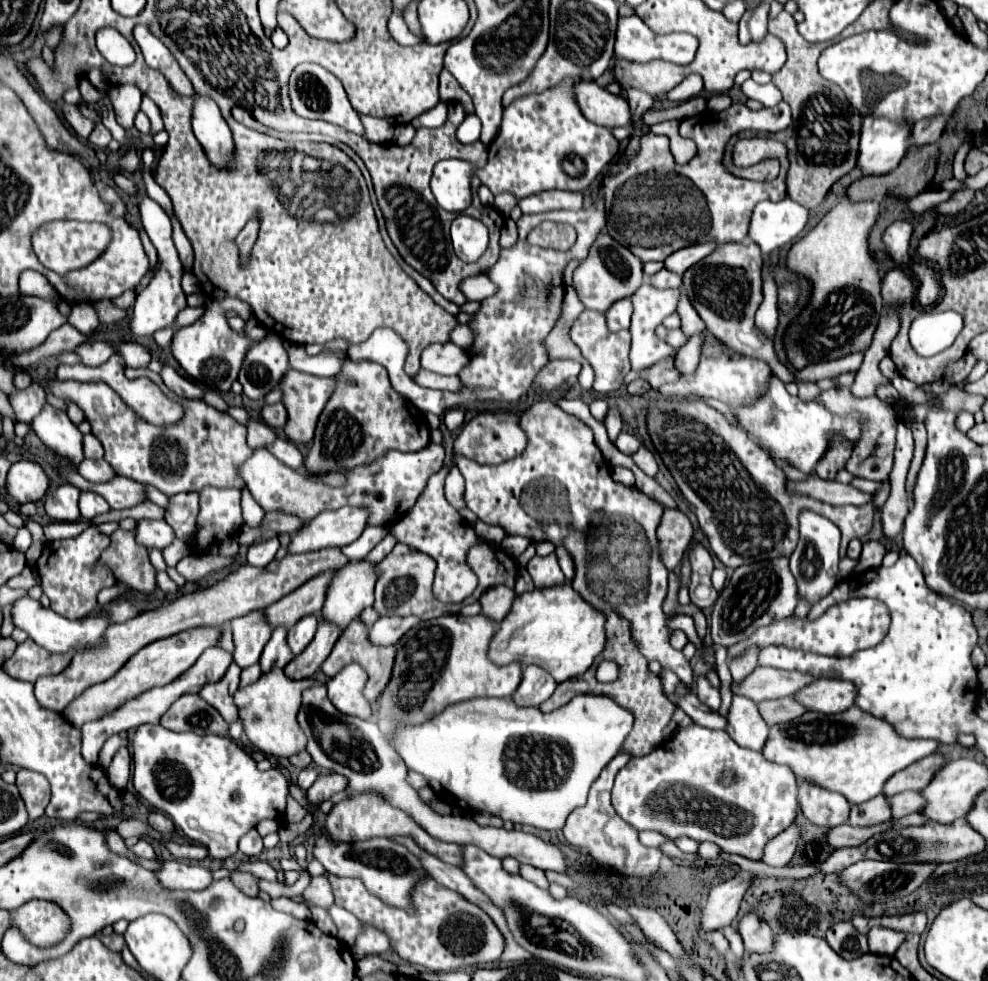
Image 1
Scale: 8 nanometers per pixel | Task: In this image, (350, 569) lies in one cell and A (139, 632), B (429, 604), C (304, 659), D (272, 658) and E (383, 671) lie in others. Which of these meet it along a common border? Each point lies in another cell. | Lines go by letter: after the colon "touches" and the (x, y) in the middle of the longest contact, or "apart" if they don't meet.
A: touches (343, 566)
B: touches (374, 585)
C: touches (332, 623)
D: apart
E: touches (348, 623)

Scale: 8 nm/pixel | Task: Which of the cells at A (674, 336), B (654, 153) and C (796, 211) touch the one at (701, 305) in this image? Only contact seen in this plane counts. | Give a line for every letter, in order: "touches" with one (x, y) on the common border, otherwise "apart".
A: apart
B: touches (733, 242)
C: touches (758, 246)

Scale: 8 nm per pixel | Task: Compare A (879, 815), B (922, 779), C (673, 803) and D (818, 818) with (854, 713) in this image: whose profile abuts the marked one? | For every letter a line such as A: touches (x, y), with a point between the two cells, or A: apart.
A: touches (867, 800)
B: touches (906, 767)
C: touches (780, 764)
D: touches (827, 789)

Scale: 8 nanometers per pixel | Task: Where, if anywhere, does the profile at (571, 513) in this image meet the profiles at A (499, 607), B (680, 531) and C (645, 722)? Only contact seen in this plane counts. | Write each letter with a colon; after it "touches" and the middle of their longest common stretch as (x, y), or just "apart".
A: apart
B: touches (658, 542)
C: touches (631, 633)

